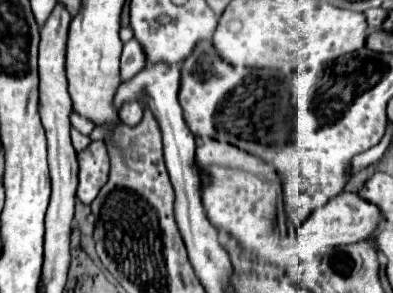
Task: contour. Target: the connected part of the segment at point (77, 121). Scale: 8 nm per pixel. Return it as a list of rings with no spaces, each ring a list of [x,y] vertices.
[[[72,114],[72,116],[70,116],[70,120],[72,120],[72,126],[74,126],[80,134],[88,136],[88,134],[92,132],[92,122],[88,122],[86,118],[80,118],[78,114]]]

